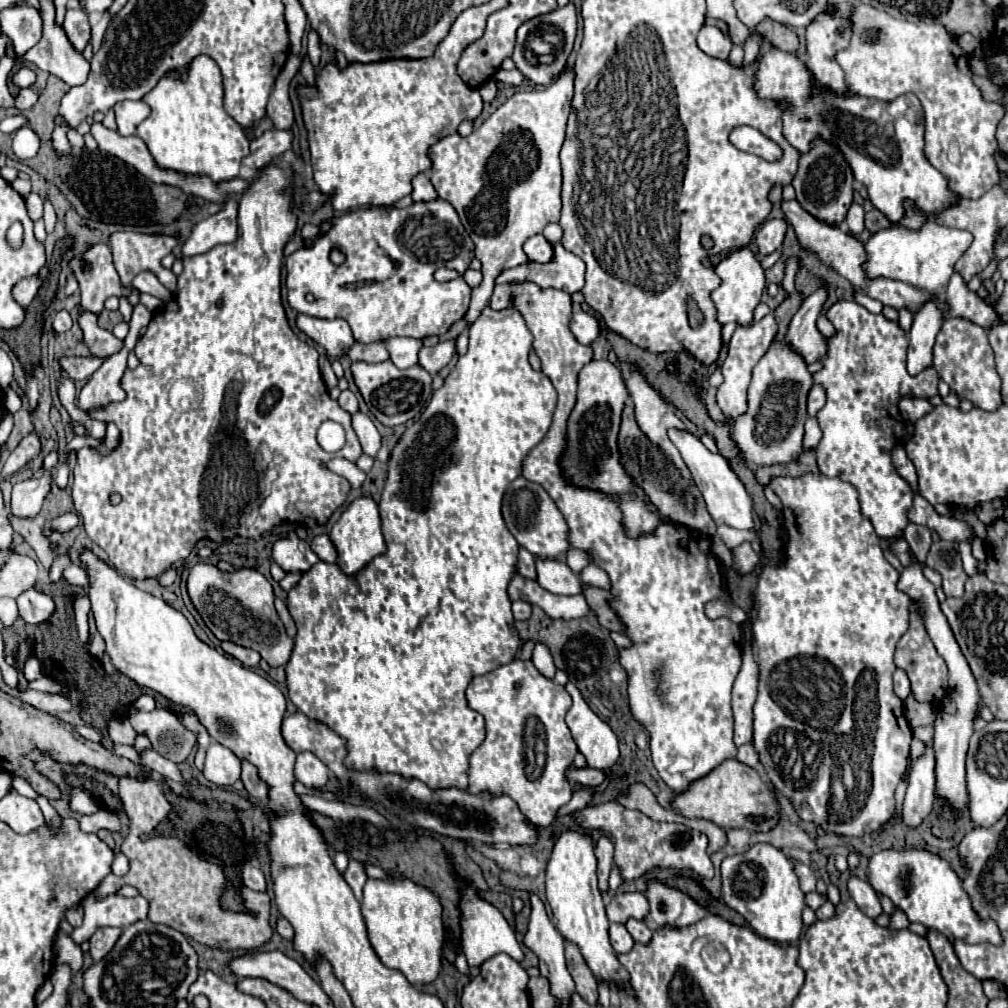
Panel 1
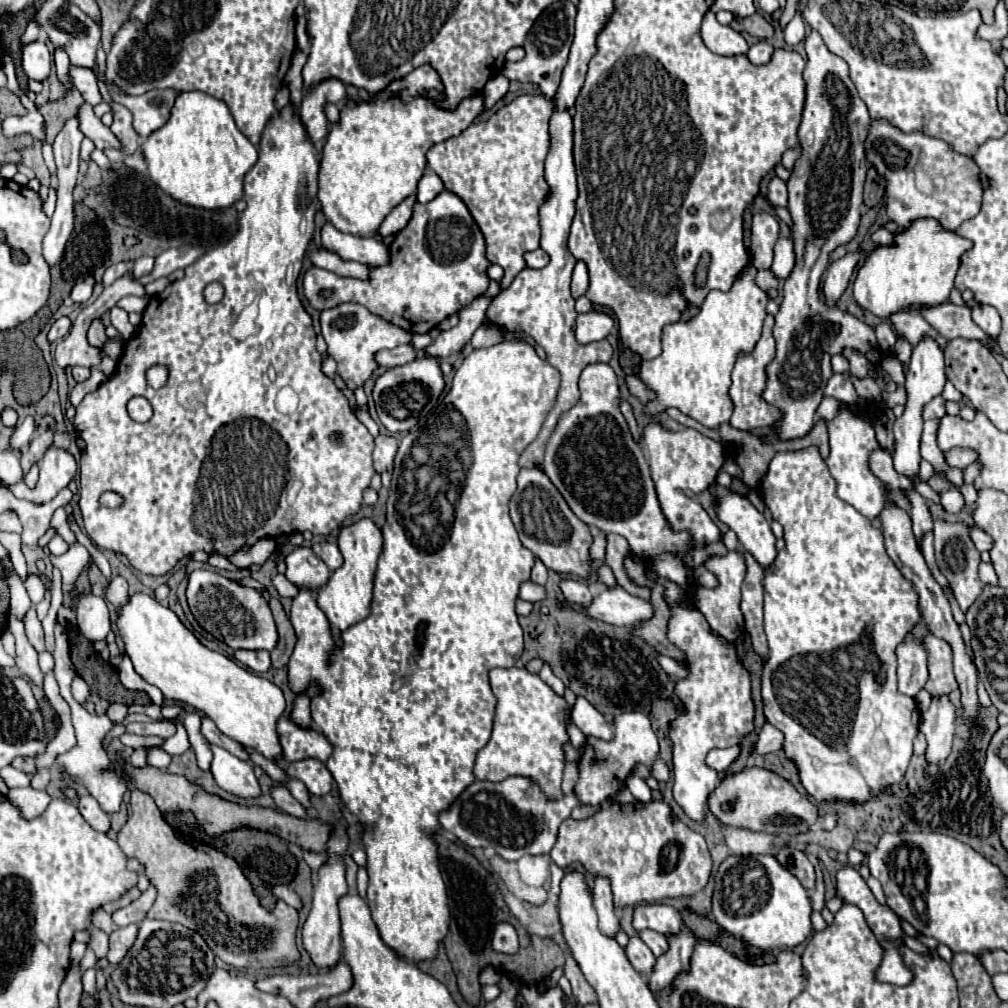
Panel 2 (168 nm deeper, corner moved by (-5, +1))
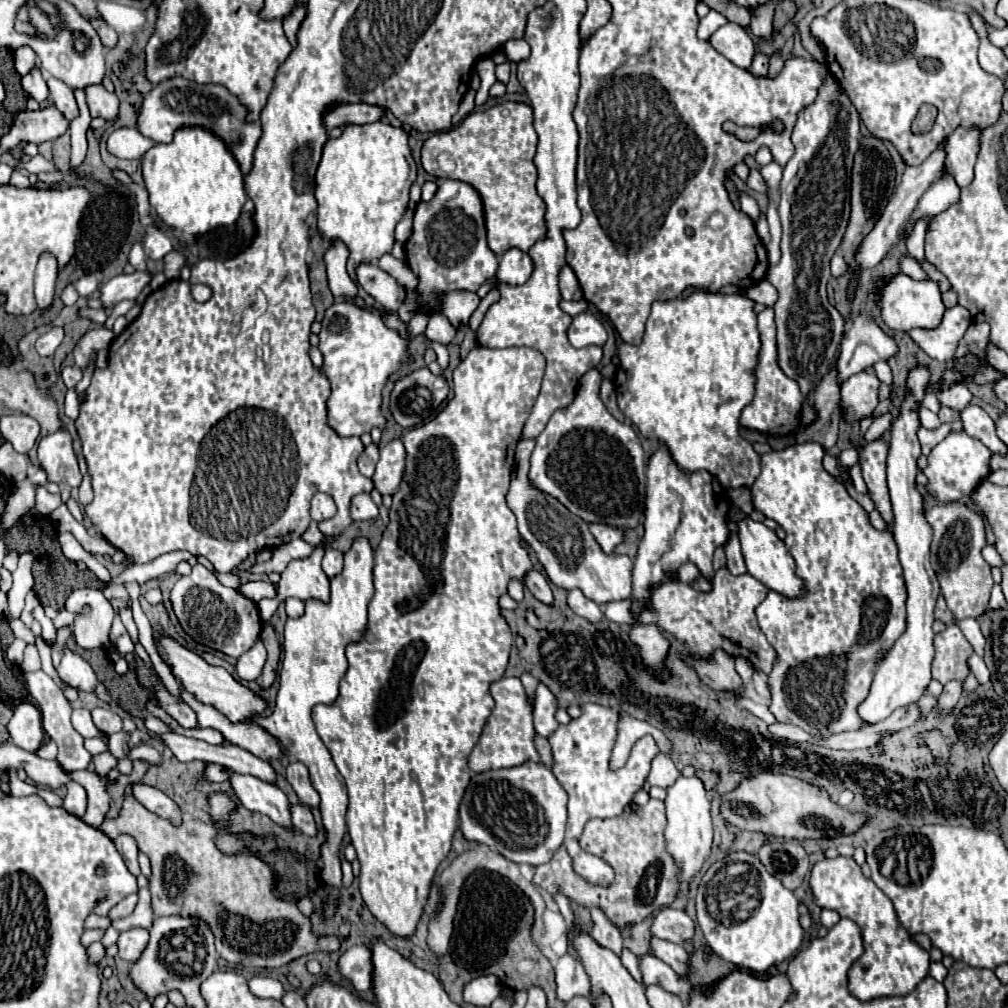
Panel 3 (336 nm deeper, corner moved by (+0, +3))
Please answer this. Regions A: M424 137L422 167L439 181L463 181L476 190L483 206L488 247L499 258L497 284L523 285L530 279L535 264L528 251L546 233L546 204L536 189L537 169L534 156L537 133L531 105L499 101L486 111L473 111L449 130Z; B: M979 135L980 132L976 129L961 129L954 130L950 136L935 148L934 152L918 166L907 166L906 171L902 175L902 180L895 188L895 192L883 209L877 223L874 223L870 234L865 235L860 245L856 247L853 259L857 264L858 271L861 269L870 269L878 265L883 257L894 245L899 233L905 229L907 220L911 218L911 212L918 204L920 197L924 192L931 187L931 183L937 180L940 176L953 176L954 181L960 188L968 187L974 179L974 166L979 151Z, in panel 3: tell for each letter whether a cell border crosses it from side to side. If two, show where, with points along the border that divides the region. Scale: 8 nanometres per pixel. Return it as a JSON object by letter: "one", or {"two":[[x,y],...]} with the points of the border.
{"A":{"two":[[527,252],[513,247],[508,249],[499,258]]},"B":{"two":[[943,144],[944,163],[940,171],[941,175]]}}

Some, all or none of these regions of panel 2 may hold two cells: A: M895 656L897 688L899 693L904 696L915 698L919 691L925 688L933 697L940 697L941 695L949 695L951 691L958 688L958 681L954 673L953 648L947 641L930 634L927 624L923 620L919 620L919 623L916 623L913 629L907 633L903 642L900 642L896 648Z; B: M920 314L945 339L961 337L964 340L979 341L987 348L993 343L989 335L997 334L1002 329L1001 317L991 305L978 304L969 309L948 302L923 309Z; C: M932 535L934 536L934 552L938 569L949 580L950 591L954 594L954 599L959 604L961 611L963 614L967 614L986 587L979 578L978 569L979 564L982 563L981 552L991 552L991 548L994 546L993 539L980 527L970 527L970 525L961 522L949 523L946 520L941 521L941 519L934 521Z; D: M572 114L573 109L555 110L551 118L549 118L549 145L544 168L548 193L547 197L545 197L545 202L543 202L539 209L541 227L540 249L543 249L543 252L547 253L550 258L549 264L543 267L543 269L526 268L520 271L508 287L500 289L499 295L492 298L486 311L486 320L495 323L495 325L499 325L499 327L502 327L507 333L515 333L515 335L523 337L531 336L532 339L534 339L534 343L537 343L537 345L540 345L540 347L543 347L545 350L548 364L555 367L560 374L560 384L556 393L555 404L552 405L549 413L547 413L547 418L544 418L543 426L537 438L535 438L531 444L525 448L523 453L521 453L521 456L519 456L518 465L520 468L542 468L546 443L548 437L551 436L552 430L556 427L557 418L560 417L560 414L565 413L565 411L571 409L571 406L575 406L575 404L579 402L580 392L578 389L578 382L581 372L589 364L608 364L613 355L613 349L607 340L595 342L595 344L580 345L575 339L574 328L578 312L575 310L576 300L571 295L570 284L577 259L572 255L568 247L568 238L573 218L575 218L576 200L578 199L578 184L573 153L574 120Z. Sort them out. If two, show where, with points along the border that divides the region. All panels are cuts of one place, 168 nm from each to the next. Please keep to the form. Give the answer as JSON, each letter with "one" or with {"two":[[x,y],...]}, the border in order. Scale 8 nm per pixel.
{"A":{"two":[[930,634],[924,640],[928,670],[928,678],[924,687]]},"B":{"two":[[972,309],[972,320],[985,331],[991,333]]},"C":{"two":[[971,527],[970,538],[980,552]]},"D":"one"}

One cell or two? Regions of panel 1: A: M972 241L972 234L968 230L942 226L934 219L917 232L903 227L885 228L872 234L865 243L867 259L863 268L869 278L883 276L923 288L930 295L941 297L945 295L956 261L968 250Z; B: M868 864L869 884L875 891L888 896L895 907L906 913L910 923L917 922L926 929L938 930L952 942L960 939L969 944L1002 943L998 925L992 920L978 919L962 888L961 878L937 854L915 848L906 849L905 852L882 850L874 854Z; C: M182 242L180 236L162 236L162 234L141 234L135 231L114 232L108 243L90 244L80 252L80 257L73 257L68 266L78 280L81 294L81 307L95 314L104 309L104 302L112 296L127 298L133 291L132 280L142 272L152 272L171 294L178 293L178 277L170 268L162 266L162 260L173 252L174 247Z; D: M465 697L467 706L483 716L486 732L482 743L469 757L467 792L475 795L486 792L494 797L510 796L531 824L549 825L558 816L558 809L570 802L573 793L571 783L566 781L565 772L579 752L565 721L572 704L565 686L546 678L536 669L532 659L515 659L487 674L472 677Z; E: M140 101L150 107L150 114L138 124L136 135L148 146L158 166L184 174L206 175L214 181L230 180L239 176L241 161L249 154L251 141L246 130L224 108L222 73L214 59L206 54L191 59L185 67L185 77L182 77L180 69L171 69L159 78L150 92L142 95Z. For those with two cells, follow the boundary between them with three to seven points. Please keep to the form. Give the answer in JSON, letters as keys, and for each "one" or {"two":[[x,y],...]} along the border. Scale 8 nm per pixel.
{"A":"one","B":"one","C":{"two":[[107,244],[119,279],[125,285],[130,285]]},"D":"one","E":"one"}

